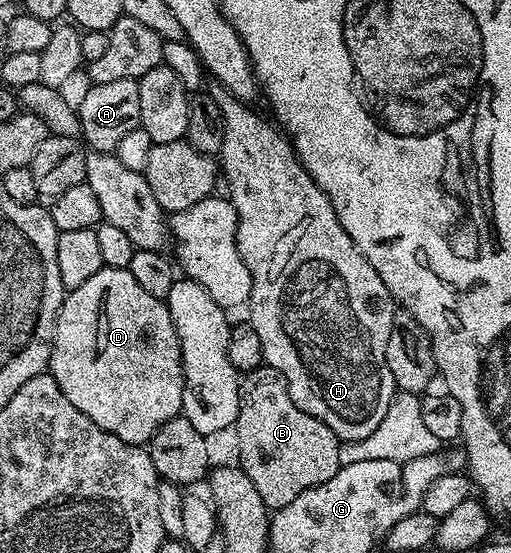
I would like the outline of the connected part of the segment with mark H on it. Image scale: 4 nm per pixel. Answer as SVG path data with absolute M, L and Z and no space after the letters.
M215 87L210 90L210 94L217 103L217 107L221 107L225 139L221 139L221 151L217 154L217 161L221 166L222 180L224 182L227 180L227 185L231 188L229 199L237 211L239 220L237 223L237 251L241 255L245 267L249 267L249 275L253 279L249 302L249 310L251 309L249 323L261 339L264 362L283 374L293 403L297 403L297 407L301 407L301 411L313 415L313 419L321 419L321 423L325 423L325 427L329 427L329 431L336 433L340 442L365 439L369 435L373 435L373 431L377 431L381 419L385 419L385 411L389 411L389 403L395 398L397 392L393 371L389 371L389 363L385 359L385 347L389 343L389 331L393 331L397 303L391 298L391 292L385 287L381 275L377 275L377 271L373 271L369 259L359 250L357 243L353 243L353 239L349 239L345 227L341 227L341 223L333 211L333 203L329 203L325 191L321 191L321 187L309 175L309 171L305 171L305 167L299 162L299 156L295 154L295 146L291 144L290 140L270 120L267 122L257 110L251 109L255 107L246 101L237 99L228 89Z

